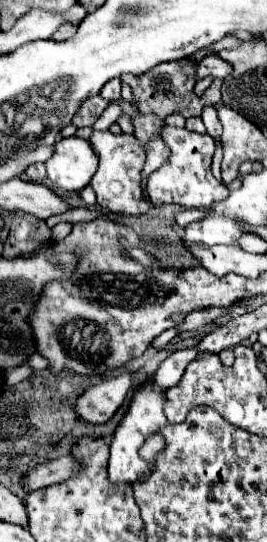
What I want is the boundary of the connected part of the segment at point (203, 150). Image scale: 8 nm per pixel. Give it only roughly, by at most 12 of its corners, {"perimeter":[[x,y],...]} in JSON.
{"perimeter":[[164,126],[170,158],[150,174],[152,206],[206,210],[228,188],[214,138]]}

